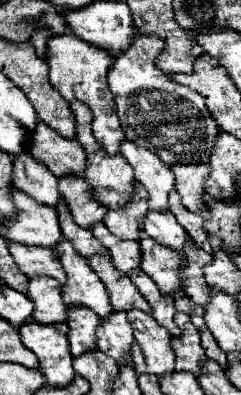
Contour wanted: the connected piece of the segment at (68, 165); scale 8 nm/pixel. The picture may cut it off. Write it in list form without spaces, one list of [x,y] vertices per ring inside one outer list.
[[[37,119],[37,127],[29,137],[29,153],[45,163],[57,177],[63,177],[67,173],[83,177],[87,157],[81,145],[75,139],[61,137],[41,119]]]

